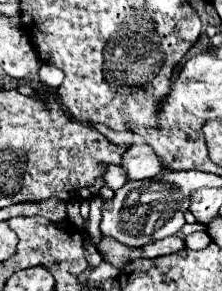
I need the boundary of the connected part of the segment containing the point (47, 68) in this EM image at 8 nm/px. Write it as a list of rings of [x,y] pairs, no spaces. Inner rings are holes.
[[[47,64],[41,66],[38,74],[40,80],[42,80],[42,84],[46,84],[46,86],[54,86],[54,88],[60,86],[60,84],[62,84],[62,78],[64,78],[62,70]]]

